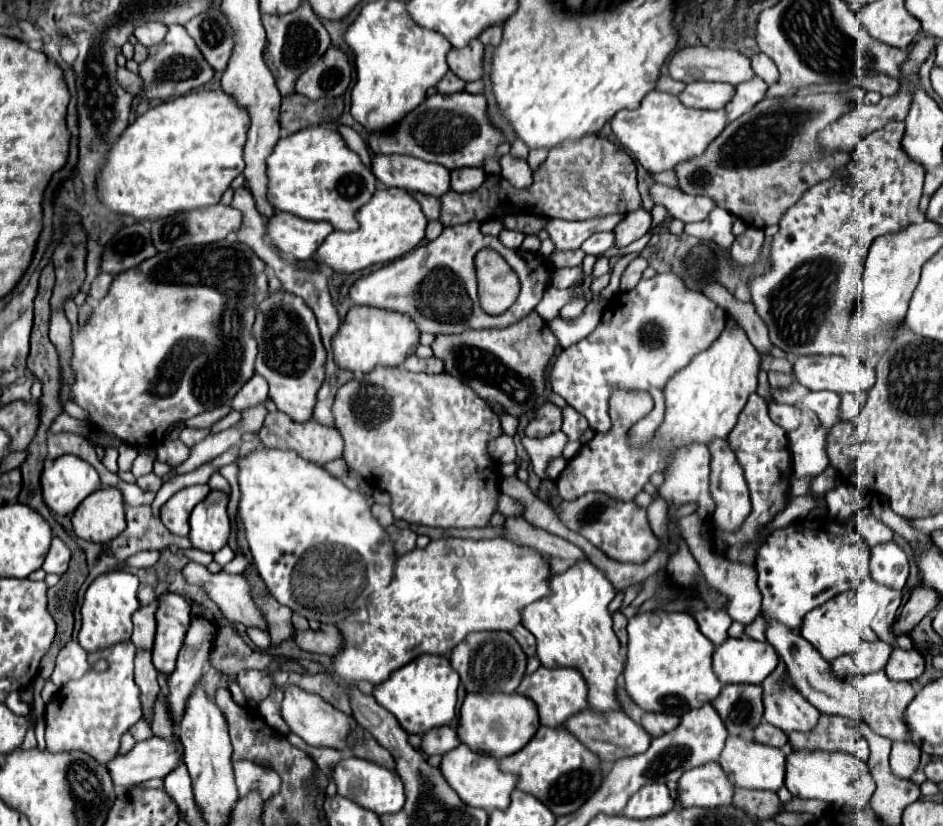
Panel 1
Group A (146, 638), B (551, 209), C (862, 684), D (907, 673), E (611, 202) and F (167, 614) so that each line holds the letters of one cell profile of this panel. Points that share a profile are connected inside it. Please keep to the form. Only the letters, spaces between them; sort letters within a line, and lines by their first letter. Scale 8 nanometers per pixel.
A
B E
C
D
F

